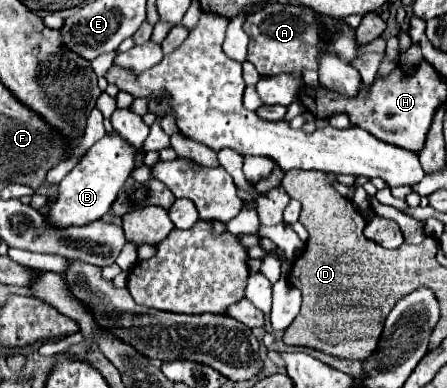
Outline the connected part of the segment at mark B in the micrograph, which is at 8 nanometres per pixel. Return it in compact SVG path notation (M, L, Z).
M116 133L104 135L98 143L94 143L88 149L86 157L82 157L80 163L58 185L58 197L44 213L48 225L56 229L66 229L102 219L112 207L126 179L130 177L130 171L134 169L134 157L136 157L134 147L128 141L124 141L120 135Z

